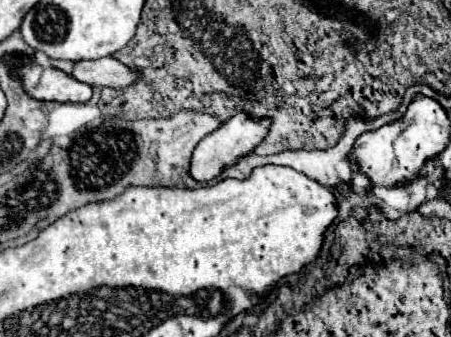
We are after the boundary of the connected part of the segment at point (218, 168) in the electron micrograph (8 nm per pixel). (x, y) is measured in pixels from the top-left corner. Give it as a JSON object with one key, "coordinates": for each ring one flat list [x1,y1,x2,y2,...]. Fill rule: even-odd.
{"coordinates":[[238,112,236,116,232,116,230,120,226,120,218,130,214,130,212,134,204,136,202,142,196,146,194,156,192,156,192,168,190,174,198,180,198,182,208,182,214,176,218,176,222,172,224,166,232,166,236,164,236,160,248,152,252,152,268,134,272,120,270,118,250,118,246,112]]}

